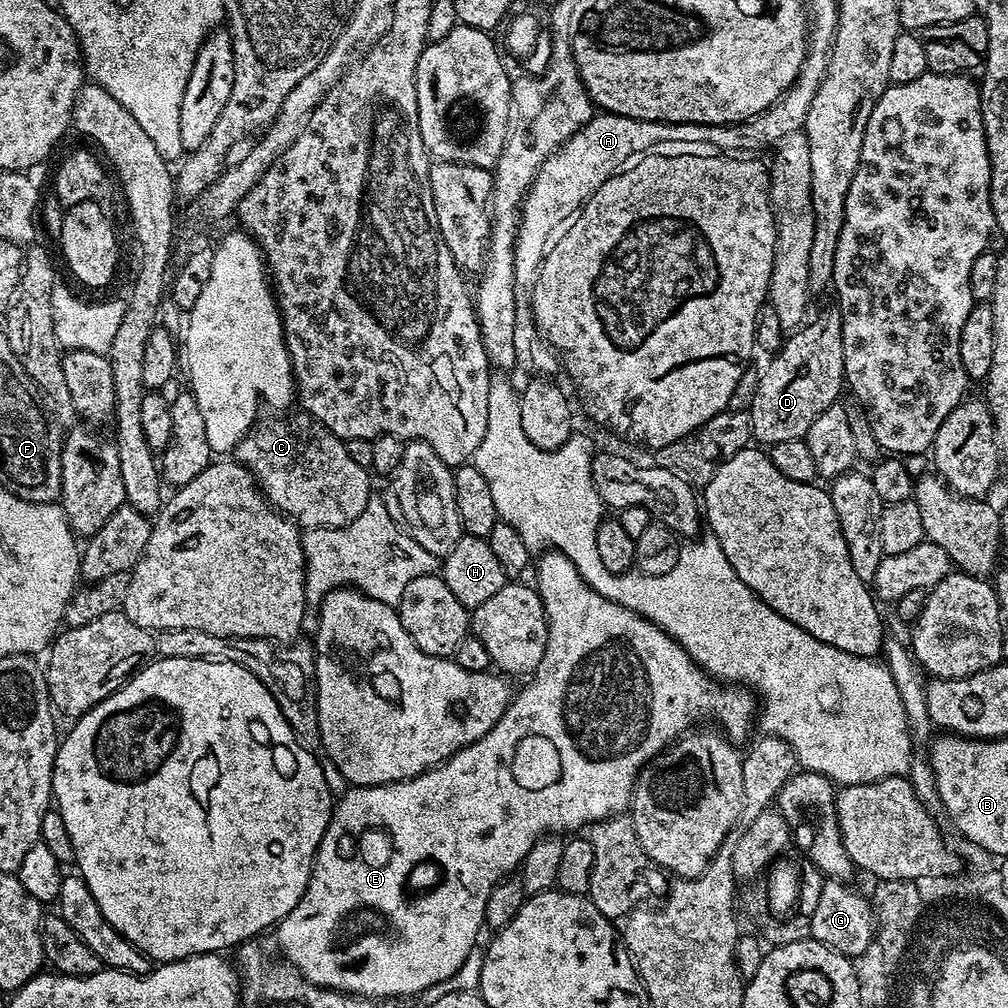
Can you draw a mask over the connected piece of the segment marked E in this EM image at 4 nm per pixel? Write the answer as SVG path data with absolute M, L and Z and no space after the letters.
M548 550L544 554L534 564L534 587L542 598L548 619L546 654L542 654L542 662L538 662L535 672L531 673L529 680L532 681L521 692L517 691L513 695L502 718L498 718L498 722L494 722L494 726L482 738L471 741L429 772L393 784L352 786L341 800L339 797L335 801L332 817L316 851L316 861L312 863L306 890L298 906L294 906L294 910L290 910L290 914L286 914L286 918L282 918L274 928L276 944L284 951L283 959L299 970L311 984L365 998L420 996L428 987L451 978L463 966L467 955L477 947L476 935L480 928L485 927L484 911L490 890L494 890L497 882L519 869L526 854L530 854L532 847L545 834L572 834L575 828L584 830L600 820L621 815L632 803L632 791L641 770L651 764L665 748L672 747L695 725L692 723L703 716L709 716L714 723L720 724L716 725L719 731L737 746L743 745L753 735L752 724L754 728L758 700L747 687L721 682L709 676L692 661L681 644L673 636L666 635L657 624L652 624L634 610L602 598L602 594L595 592L580 577L574 564L560 552Z

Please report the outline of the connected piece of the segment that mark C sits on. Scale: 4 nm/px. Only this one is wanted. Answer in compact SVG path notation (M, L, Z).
M299 415L288 416L285 420L261 419L253 424L251 430L236 444L235 459L251 472L264 494L264 499L277 512L287 516L293 524L304 530L341 528L354 522L354 518L358 518L358 514L366 510L366 502L373 499L373 477L369 469L358 466L357 462L350 458L345 441L339 440L326 425L313 416Z

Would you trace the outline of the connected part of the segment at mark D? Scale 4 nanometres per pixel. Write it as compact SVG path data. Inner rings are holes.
M832 306L832 308L822 309L820 316L814 316L785 339L780 351L769 359L772 361L765 366L764 373L761 374L760 381L756 384L750 415L752 417L752 440L757 445L771 446L778 442L787 442L790 438L807 437L810 426L814 426L814 418L818 418L822 410L837 403L841 399L840 391L845 391L842 314L839 307Z

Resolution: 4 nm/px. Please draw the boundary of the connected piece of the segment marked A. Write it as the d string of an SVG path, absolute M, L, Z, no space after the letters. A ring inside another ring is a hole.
M613 112L593 115L592 120L574 133L554 155L546 157L524 198L514 246L514 354L519 371L544 374L547 373L544 372L547 368L552 368L555 364L557 367L558 364L557 353L547 340L541 338L540 330L536 327L530 299L540 261L544 259L545 251L553 239L552 231L571 221L584 207L584 201L598 190L598 186L615 176L633 157L651 153L655 144L664 142L684 144L680 146L708 144L724 152L756 152L774 146L771 140L748 140L748 136L744 136L744 123L666 124L661 120L635 120L615 116Z

